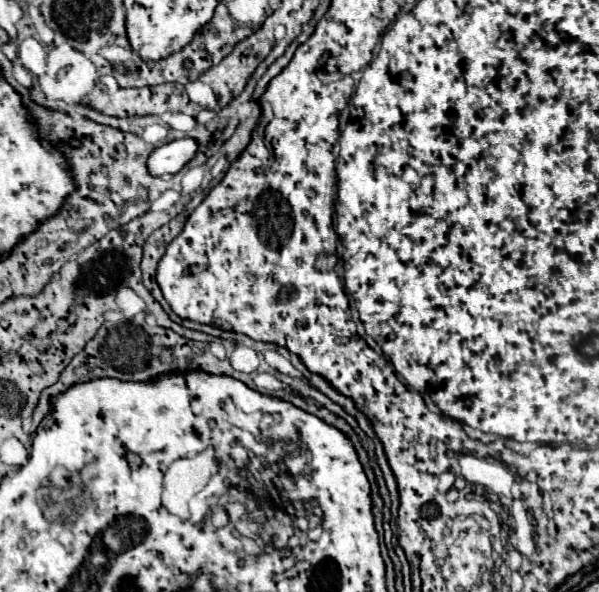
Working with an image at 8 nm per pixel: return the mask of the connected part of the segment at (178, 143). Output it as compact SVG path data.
M192 137L176 139L154 149L148 159L148 171L154 177L178 173L198 151L198 141Z

